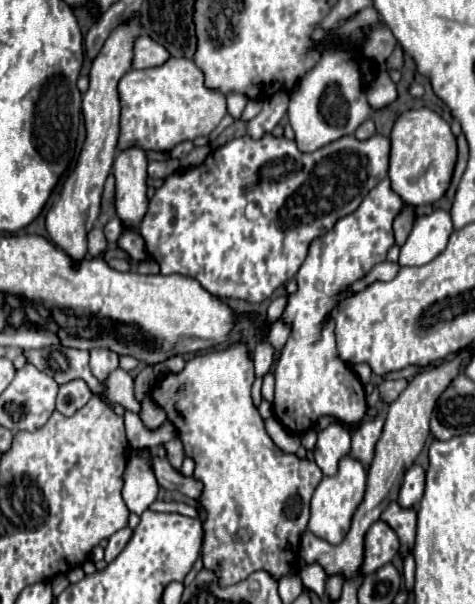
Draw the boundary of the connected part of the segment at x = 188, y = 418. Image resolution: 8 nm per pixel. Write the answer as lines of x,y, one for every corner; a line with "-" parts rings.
238,341
222,351
198,353
186,361
180,373
164,375
150,391
150,397
160,405
178,431
184,445
184,455
196,463
194,479
202,483
202,493
196,499
206,511
202,523
202,563
204,569
216,573
218,585
228,587
244,581
254,571
266,571
274,579
296,571
300,537
308,529
310,499
322,479
320,467
310,459
284,453
266,433
264,419
260,417
250,389
254,383
254,361
244,341

